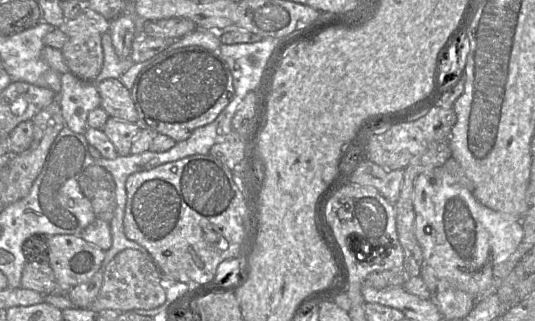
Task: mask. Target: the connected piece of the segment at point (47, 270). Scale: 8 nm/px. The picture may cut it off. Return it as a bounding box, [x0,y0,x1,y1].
[21,262,66,295]

